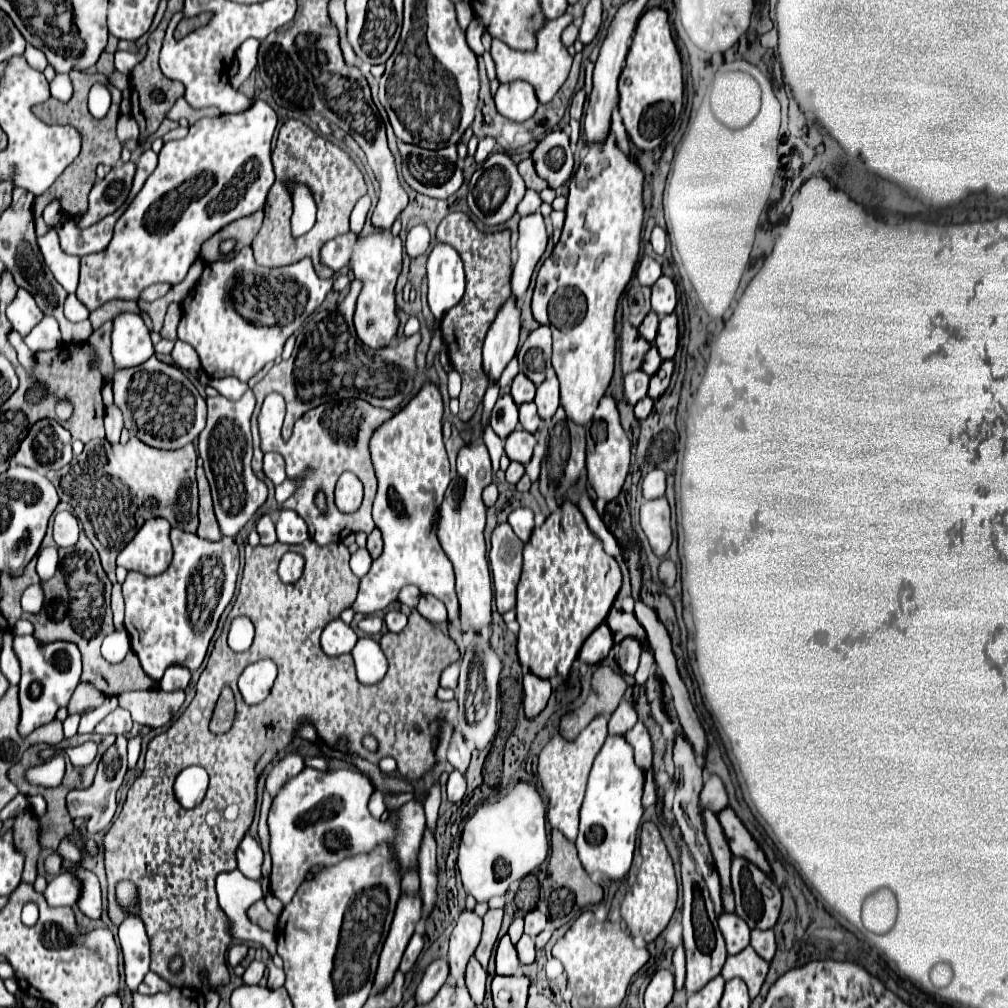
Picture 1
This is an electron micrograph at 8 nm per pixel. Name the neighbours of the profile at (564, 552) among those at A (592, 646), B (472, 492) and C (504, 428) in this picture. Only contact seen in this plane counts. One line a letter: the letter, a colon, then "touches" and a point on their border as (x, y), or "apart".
A: touches (587, 639)
B: apart
C: apart

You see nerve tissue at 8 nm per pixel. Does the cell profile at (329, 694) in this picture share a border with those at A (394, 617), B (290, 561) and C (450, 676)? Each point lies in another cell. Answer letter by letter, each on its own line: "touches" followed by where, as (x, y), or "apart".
A: touches (401, 629)
B: touches (280, 562)
C: touches (443, 669)

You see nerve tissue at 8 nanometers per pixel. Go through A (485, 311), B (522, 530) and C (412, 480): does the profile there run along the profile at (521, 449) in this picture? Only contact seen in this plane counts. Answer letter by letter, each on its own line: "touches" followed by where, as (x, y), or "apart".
A: apart
B: apart
C: apart

